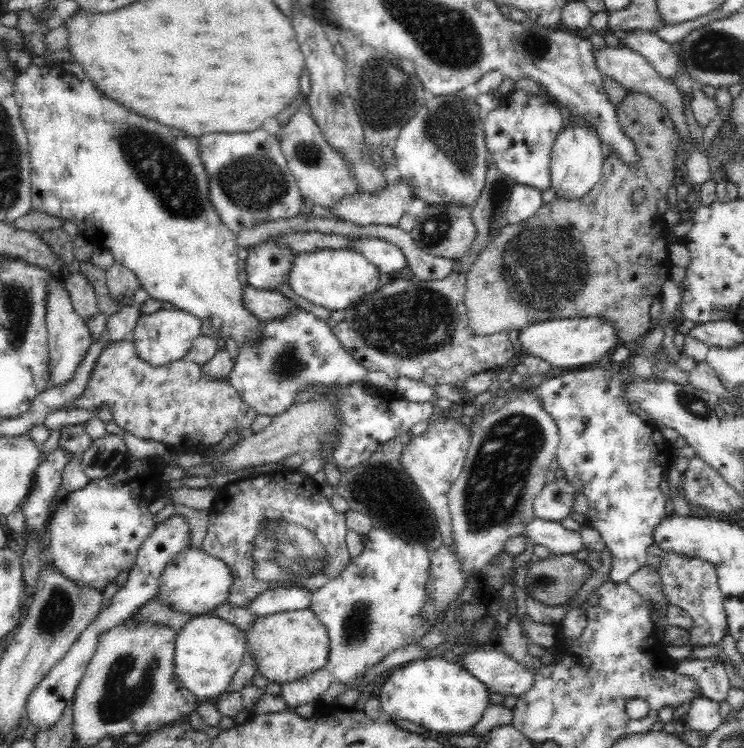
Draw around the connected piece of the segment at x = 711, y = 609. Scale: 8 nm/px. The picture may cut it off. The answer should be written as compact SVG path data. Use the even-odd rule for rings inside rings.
M669 552L665 553L657 569L669 606L686 611L694 622L689 632L690 646L720 645L727 632L727 619L714 565L701 558Z

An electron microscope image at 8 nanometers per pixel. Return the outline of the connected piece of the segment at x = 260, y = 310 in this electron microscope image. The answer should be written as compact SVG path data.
M249 284L243 287L243 303L262 321L282 320L300 307L278 291L262 290Z

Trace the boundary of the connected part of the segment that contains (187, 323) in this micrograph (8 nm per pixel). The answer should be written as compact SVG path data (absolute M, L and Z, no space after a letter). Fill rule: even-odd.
M164 306L154 313L139 316L131 338L138 357L148 363L148 365L159 367L184 359L194 340L201 334L202 324L200 324L198 318L193 317L190 313L184 312L184 310Z

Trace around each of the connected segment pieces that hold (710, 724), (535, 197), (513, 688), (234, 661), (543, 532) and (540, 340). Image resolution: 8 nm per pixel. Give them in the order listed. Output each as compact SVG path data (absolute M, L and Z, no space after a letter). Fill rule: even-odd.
M698 696L688 702L689 710L686 713L686 722L692 732L712 732L720 726L722 715L719 702Z
M515 184L506 214L509 224L518 224L532 218L542 204L541 192L536 188Z
M488 647L466 654L463 668L490 693L522 697L534 686L534 672L504 652Z
M194 616L176 634L173 657L175 674L184 689L207 702L228 691L241 662L245 660L245 654L243 631L216 616Z
M536 517L526 527L527 536L540 546L546 546L552 555L573 555L585 548L580 531L570 530L560 522Z
M596 317L556 318L533 322L518 331L520 346L528 355L544 359L553 368L574 368L598 362L617 346L616 329Z

